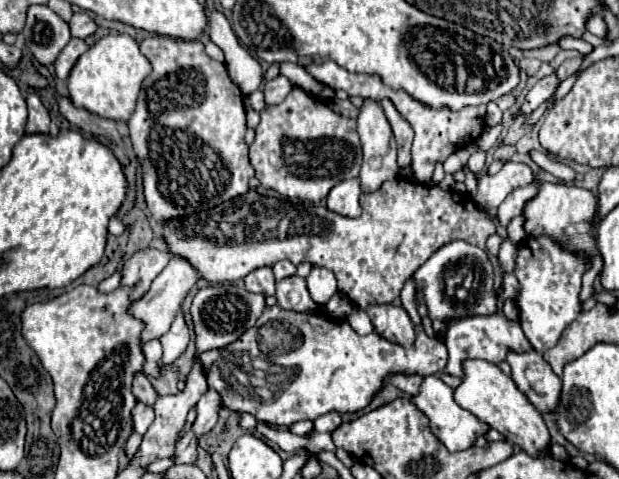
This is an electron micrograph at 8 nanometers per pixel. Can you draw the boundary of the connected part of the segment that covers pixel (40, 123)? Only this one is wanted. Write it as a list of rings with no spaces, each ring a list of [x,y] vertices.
[[[35,93],[27,95],[27,109],[29,109],[29,119],[27,119],[25,131],[29,135],[31,133],[49,133],[49,113]]]

